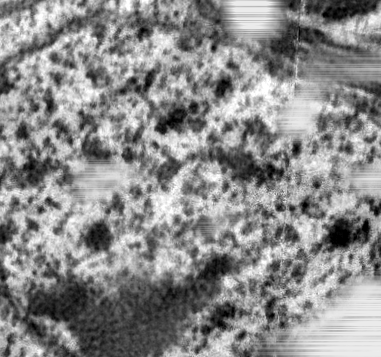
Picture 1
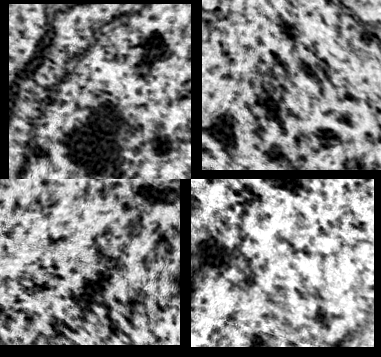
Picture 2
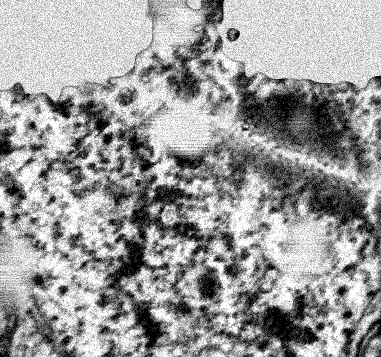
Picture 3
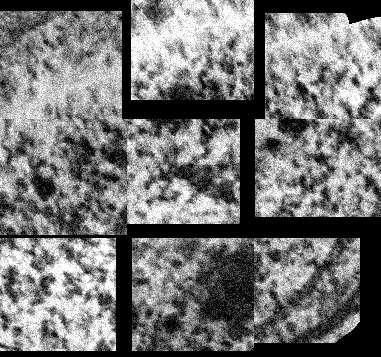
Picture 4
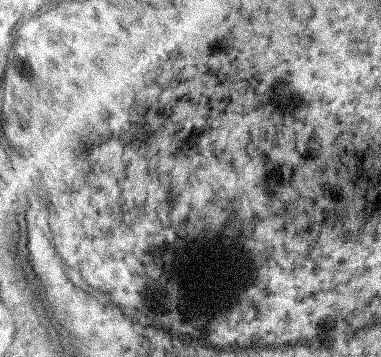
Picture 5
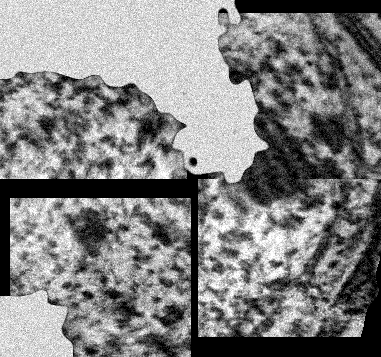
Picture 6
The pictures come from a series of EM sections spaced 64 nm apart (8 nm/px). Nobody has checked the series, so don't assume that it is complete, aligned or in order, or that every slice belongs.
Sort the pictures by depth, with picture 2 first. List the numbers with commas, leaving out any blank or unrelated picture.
2, 4, 6, 5, 3, 1

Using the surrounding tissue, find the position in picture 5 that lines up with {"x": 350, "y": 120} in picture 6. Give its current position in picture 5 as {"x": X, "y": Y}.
{"x": 138, "y": 317}

